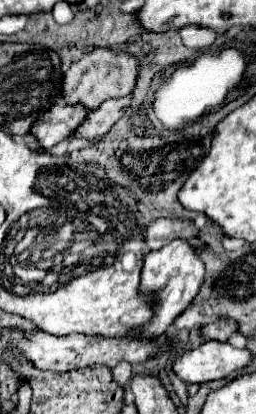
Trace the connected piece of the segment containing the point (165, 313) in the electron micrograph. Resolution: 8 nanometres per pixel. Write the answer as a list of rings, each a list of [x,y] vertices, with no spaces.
[[[174,239],[166,247],[162,247],[158,251],[150,251],[144,257],[140,291],[142,293],[156,291],[158,293],[158,309],[156,309],[154,319],[150,323],[146,323],[144,327],[140,327],[136,333],[140,337],[158,337],[158,335],[164,335],[164,331],[174,321],[174,317],[180,315],[194,301],[194,297],[198,295],[202,279],[204,279],[204,273],[206,273],[206,267],[204,267],[202,259],[194,251],[194,247],[190,247],[184,239],[180,239],[180,241]]]

